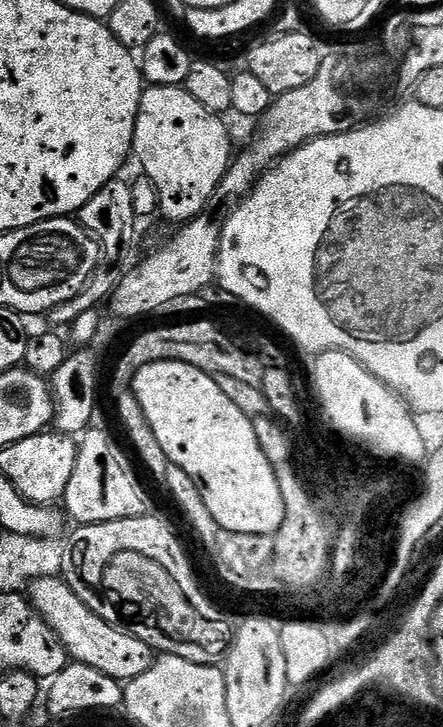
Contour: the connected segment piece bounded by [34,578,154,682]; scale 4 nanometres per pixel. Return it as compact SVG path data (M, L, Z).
M52 578L47 582L37 583L35 588L36 611L52 627L54 634L58 634L62 646L75 663L94 666L94 670L102 670L102 674L121 682L138 678L138 674L144 674L150 668L154 659L151 646L146 641L107 624L96 608L86 606L86 602L82 602L82 598L78 598L78 594L70 590L63 578Z

